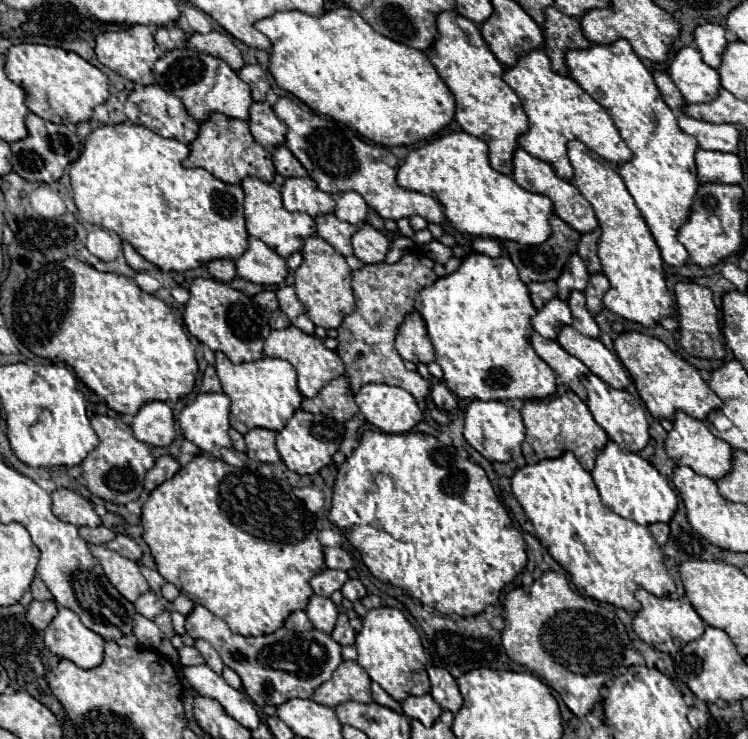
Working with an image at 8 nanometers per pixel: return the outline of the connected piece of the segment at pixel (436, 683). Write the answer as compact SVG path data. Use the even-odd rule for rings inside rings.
M428 665L426 671L431 685L432 698L444 710L450 710L452 714L456 714L462 706L462 694L458 690L458 684L452 678L452 674L448 670L434 665Z

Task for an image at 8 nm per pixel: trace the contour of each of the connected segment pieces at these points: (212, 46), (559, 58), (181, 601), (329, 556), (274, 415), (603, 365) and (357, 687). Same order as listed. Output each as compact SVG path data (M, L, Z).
M220 32L192 34L190 40L188 40L188 46L198 50L198 52L204 52L204 54L210 54L210 56L224 60L234 72L238 72L244 66L240 50L232 42L232 38L226 36L226 34L220 34Z
M556 8L546 10L544 38L546 38L544 52L552 60L552 70L560 76L568 74L566 52L568 50L584 50L590 46L590 42L582 34L580 22L572 16L562 14Z
M180 594L174 602L172 602L172 608L176 608L180 614L184 614L184 616L188 616L190 614L190 610L194 608L194 602L188 598L188 596L184 596L184 594Z
M324 548L324 558L328 568L336 570L350 570L352 568L352 556L344 548Z
M216 352L216 372L224 394L232 400L230 426L240 434L252 428L268 428L280 432L292 414L300 408L302 394L296 388L296 370L290 362L280 358L260 358L254 362L232 364L222 352Z
M564 326L558 334L558 344L578 360L582 360L592 374L596 374L600 380L610 384L616 390L626 390L630 384L630 378L626 374L626 368L618 360L616 354L612 354L600 340L582 336L572 326Z
M344 660L332 674L332 678L324 684L320 684L312 700L324 706L336 708L342 702L356 700L356 702L370 702L370 676L364 672L364 668L354 660Z

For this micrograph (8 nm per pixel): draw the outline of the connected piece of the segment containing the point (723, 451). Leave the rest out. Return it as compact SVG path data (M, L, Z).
M678 412L672 426L674 428L668 432L668 438L666 438L666 454L674 462L690 466L696 474L708 476L712 480L720 480L732 470L732 448L730 448L730 444L716 438L710 432L710 428L706 426L706 422L696 420L684 412Z

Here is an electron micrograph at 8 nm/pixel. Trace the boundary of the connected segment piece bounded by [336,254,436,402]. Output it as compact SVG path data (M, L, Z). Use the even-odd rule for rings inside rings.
M404 254L396 264L366 264L364 268L352 274L352 288L356 296L356 310L344 318L338 328L338 356L346 366L346 378L350 380L350 390L356 394L360 386L378 382L404 388L418 402L424 400L430 392L428 382L422 376L412 376L414 372L404 368L404 360L394 348L394 336L404 316L414 308L412 300L416 292L436 282L434 260L424 254Z

